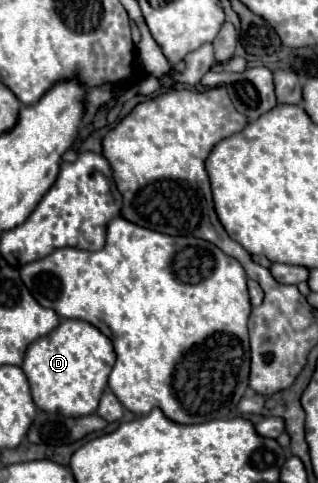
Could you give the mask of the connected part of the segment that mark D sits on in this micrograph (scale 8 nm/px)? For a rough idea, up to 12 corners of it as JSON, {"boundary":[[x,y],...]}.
{"boundary":[[62,319],[28,347],[36,407],[96,413],[116,353],[86,321]]}

